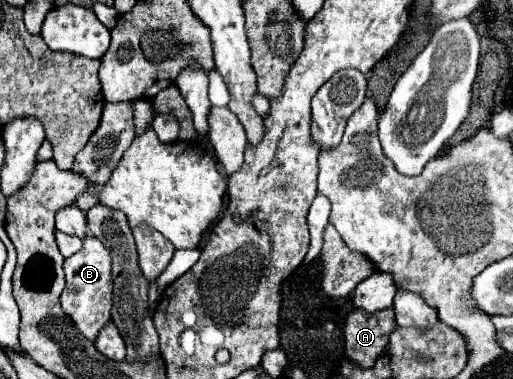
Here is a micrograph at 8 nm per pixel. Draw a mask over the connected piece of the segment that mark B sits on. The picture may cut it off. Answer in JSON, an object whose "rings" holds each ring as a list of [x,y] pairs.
{"rings":[[[86,236],[82,250],[76,252],[72,258],[64,260],[66,286],[60,296],[60,304],[62,304],[62,310],[72,318],[80,334],[90,342],[94,342],[100,330],[110,322],[112,286],[114,286],[110,262],[112,262],[110,250],[96,236]]]}

